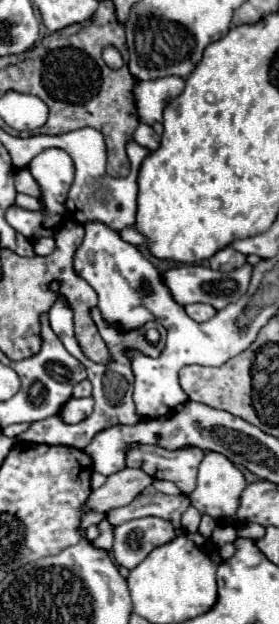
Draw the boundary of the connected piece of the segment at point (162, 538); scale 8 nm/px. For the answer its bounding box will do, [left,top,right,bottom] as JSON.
[113,517,175,569]

